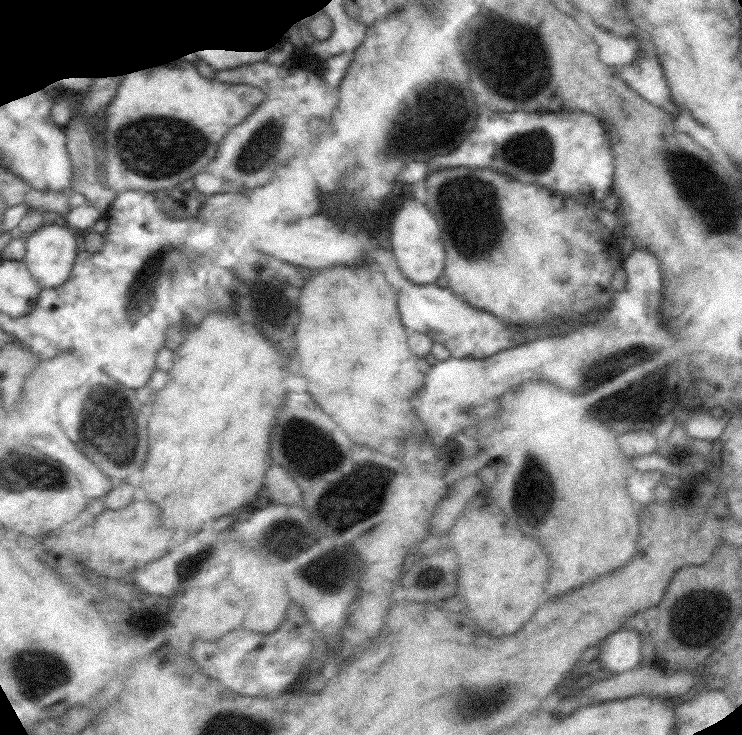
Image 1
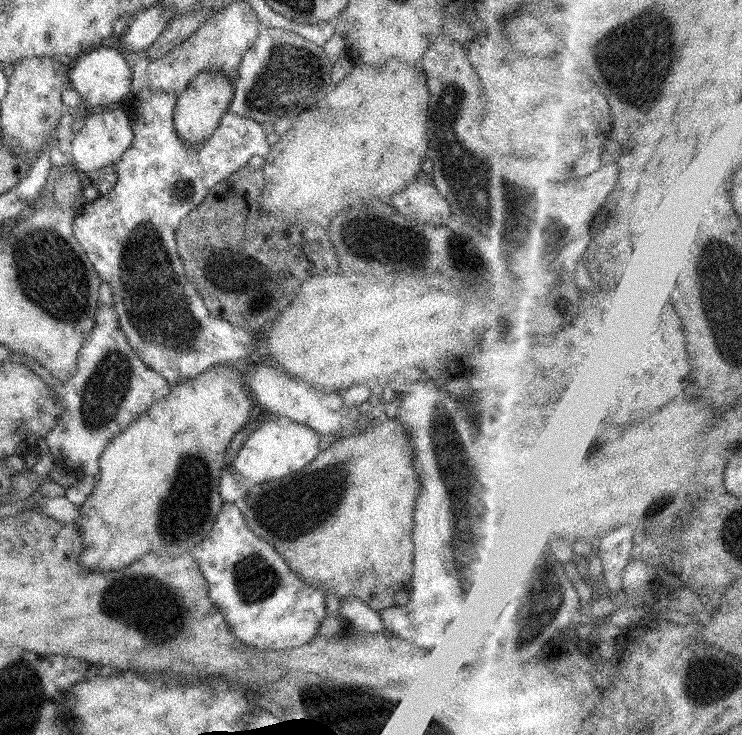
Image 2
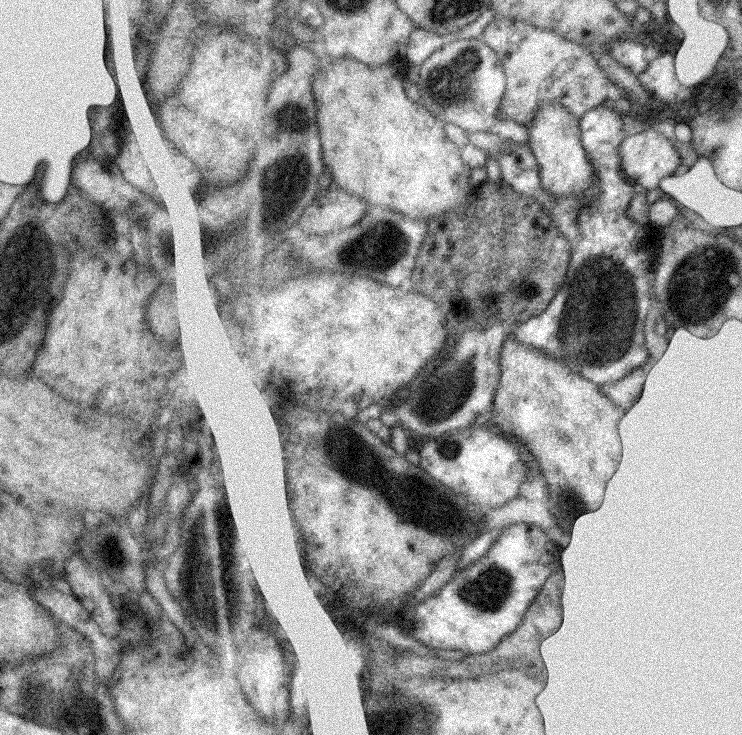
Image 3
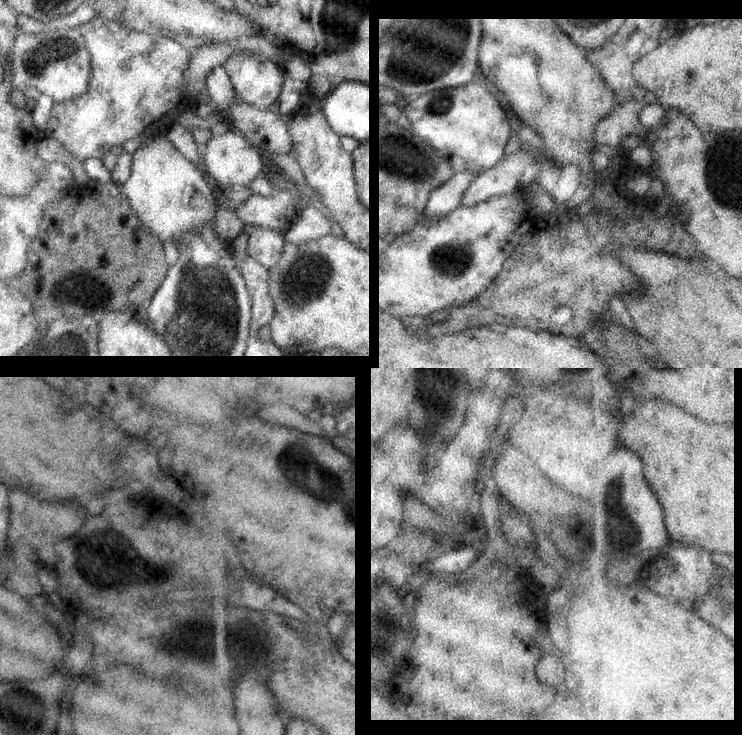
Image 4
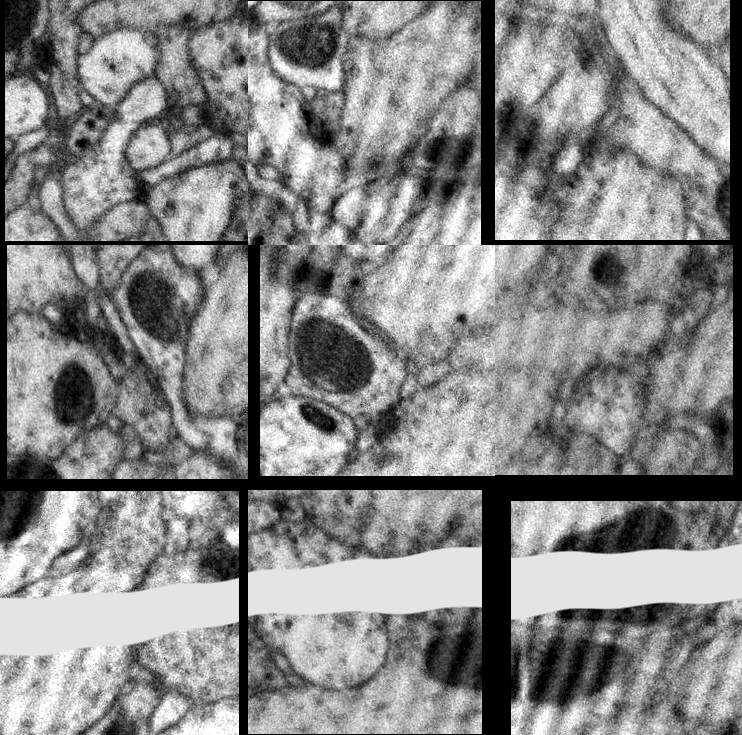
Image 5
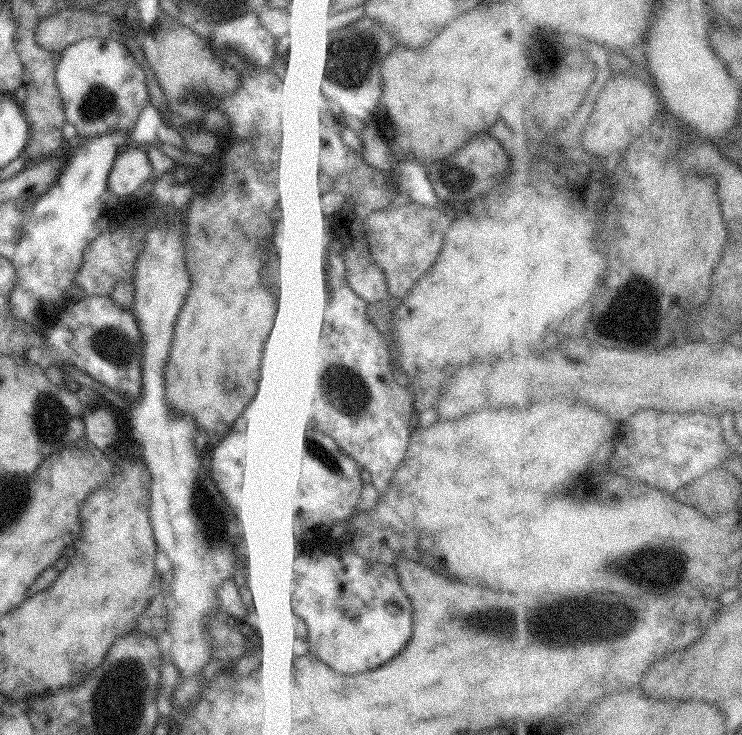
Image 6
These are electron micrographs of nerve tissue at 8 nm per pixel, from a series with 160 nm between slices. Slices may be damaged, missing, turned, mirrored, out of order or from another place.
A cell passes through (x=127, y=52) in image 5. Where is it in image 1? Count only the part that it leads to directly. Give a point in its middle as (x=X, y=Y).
(x=11, y=284)

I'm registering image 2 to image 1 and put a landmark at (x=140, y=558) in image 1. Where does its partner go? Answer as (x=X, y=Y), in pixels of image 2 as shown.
(x=409, y=42)

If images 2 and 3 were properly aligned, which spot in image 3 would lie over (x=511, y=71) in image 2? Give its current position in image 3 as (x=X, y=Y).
(x=243, y=81)

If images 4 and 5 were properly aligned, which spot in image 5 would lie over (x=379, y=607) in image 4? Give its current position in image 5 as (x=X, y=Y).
(x=710, y=222)

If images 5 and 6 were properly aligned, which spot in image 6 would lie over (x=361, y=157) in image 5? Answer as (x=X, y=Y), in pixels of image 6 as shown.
(x=395, y=178)

